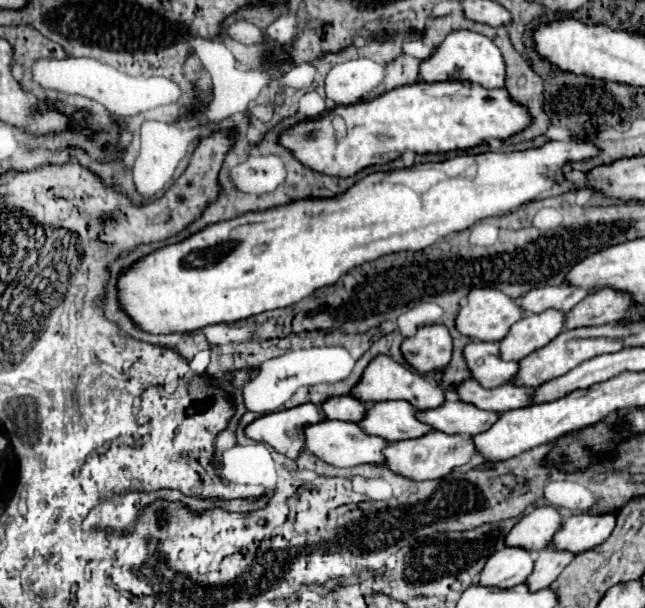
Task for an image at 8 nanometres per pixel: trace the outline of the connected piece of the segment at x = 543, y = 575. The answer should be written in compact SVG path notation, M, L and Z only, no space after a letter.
M554 546L542 548L536 554L536 568L534 568L532 576L528 576L526 584L532 588L532 592L550 586L574 558L576 558L576 554L572 554L568 550L560 552Z

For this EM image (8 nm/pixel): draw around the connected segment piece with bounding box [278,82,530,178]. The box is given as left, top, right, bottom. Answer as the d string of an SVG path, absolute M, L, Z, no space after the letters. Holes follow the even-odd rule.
M418 82L388 90L372 100L334 106L320 118L290 126L278 136L278 142L306 168L326 176L348 178L366 166L390 162L406 150L416 154L466 150L492 138L504 140L528 124L528 110L508 100L504 88L486 90L472 82ZM340 118L344 118L344 134L338 128ZM382 152L390 152L390 158L374 158L374 154Z

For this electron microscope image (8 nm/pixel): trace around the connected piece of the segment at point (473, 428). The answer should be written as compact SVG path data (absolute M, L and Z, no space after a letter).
M450 398L448 404L444 404L444 408L424 410L424 420L428 420L432 428L448 434L476 436L486 432L498 418L498 412L480 410L474 404L462 402L458 398Z

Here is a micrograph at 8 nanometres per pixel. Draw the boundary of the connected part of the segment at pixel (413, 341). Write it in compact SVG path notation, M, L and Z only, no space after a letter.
M420 326L412 338L402 342L402 354L420 374L444 370L452 360L452 336L446 326Z

